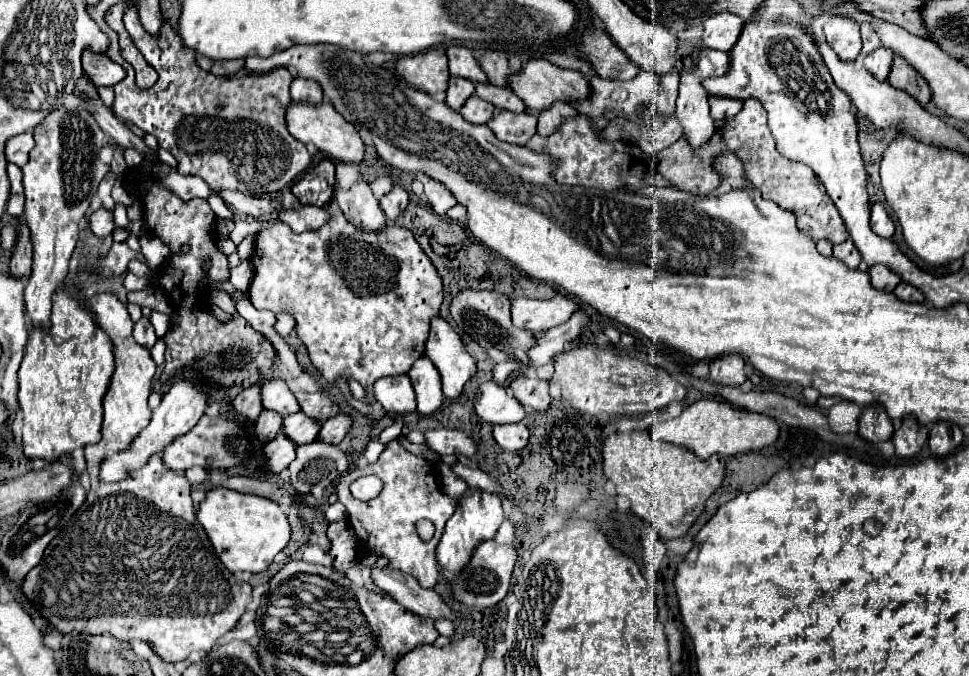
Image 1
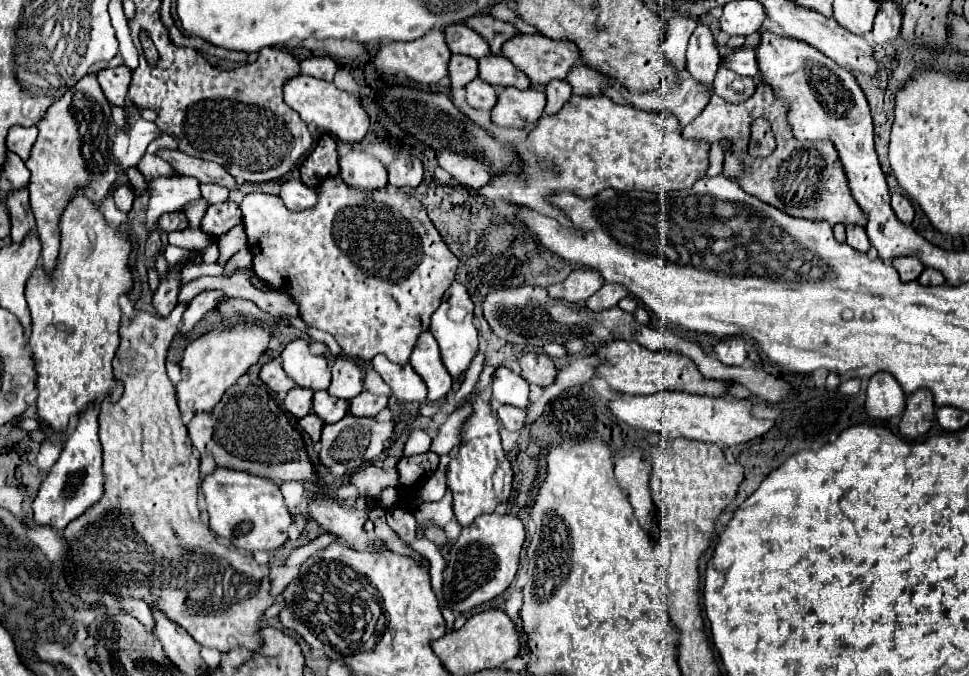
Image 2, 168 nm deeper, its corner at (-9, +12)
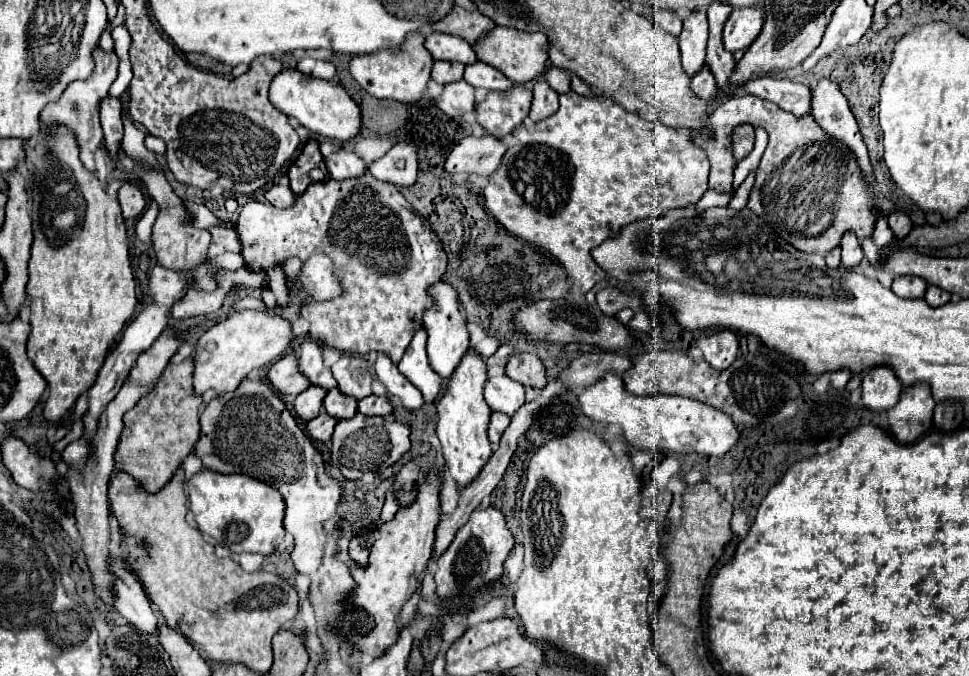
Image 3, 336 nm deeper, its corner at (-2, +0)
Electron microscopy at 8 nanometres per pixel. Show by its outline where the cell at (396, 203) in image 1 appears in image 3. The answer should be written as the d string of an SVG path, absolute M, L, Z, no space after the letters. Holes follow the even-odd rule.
M401 140L385 156L375 160L369 166L369 172L377 180L393 182L395 186L411 186L419 172L417 150L419 146L413 140Z

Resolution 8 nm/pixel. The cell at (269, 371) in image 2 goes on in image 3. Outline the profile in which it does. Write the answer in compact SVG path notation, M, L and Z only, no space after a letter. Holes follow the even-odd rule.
M287 354L277 360L269 370L269 380L279 394L293 398L297 398L305 388L311 386L309 380L305 380L305 376L301 376L297 368L297 354Z

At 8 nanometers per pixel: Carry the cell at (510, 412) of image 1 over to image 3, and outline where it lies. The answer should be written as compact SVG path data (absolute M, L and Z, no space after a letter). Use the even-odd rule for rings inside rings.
M495 376L485 384L485 400L491 410L513 416L525 404L525 390L509 376Z

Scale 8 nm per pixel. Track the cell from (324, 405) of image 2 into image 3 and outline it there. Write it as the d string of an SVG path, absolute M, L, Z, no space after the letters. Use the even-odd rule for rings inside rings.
M333 388L333 392L327 394L323 408L327 410L327 414L333 414L335 418L343 420L343 418L353 418L357 414L357 400L353 400L353 396L341 396L341 392L337 392L337 388Z

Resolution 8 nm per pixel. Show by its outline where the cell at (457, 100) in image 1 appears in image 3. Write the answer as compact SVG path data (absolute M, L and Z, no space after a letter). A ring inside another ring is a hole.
M435 60L435 64L433 64L433 72L431 72L431 78L437 82L437 84L441 84L441 86L445 86L445 84L449 84L449 82L457 82L457 80L461 80L463 78L463 64L457 64L457 62L447 62L447 60Z

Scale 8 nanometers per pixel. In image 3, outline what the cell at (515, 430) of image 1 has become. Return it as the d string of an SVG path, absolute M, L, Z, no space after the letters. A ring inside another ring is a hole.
M493 412L491 414L491 422L489 422L489 428L487 428L487 434L489 434L489 440L493 444L497 444L505 432L505 428L509 426L509 416L507 414L501 414L501 412Z

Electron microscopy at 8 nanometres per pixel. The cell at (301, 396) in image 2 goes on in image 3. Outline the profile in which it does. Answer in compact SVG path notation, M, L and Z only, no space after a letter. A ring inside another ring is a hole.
M309 386L295 400L295 412L297 412L297 416L303 418L303 420L313 420L313 416L317 416L321 412L325 396L327 396L325 388L321 388L321 386Z

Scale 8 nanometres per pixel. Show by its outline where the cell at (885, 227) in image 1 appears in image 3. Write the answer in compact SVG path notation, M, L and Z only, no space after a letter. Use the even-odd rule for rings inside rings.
M901 210L893 212L893 214L887 218L887 224L889 224L889 228L891 228L891 232L893 232L893 236L895 236L897 240L905 238L905 236L911 232L911 228L913 228L909 216L907 216L905 212L901 212Z

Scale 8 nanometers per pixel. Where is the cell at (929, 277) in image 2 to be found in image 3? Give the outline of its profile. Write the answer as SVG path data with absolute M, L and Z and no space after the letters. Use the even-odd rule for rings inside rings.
M929 286L927 294L925 294L925 300L927 300L929 306L939 308L939 306L943 306L943 304L947 304L951 300L951 294L941 290L941 288L937 288L937 286Z

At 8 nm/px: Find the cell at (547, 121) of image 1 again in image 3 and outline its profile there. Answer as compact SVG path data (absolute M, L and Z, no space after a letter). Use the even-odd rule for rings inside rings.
M537 80L537 84L533 86L533 102L531 102L531 110L529 110L529 118L533 122L539 122L547 116L551 116L553 112L557 112L559 102L557 102L557 92L553 92L553 88L549 88L549 84L545 80Z

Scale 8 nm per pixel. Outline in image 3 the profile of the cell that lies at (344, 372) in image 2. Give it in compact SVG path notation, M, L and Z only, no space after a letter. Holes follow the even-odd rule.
M343 354L333 366L331 372L339 384L339 390L357 400L371 394L371 372L367 370L367 360L363 356Z

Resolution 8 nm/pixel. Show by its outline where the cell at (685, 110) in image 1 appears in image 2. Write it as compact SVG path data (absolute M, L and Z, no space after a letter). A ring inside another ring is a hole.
M700 24L688 42L686 68L698 84L712 86L714 74L718 70L718 62L720 62L720 52L712 38L712 32L708 26Z

